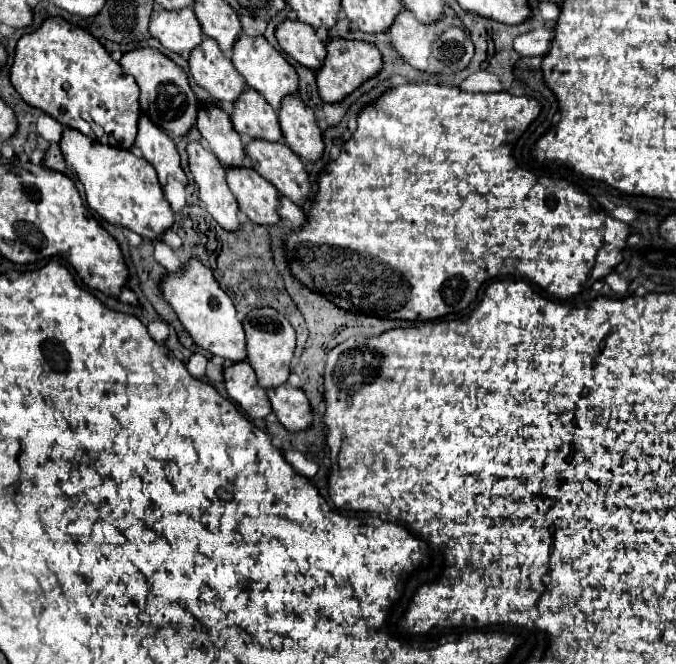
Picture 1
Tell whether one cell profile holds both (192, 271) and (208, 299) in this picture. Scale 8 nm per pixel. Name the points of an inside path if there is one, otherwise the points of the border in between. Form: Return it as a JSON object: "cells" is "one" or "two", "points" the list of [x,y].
{"cells":"one","points":[[202,286]]}

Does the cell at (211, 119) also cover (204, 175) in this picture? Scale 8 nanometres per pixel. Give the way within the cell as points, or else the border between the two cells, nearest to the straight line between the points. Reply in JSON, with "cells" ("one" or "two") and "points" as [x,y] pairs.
{"cells":"two","points":[[202,141],[205,142],[206,148],[209,148],[217,156],[217,159],[219,159],[219,161],[226,168]]}

